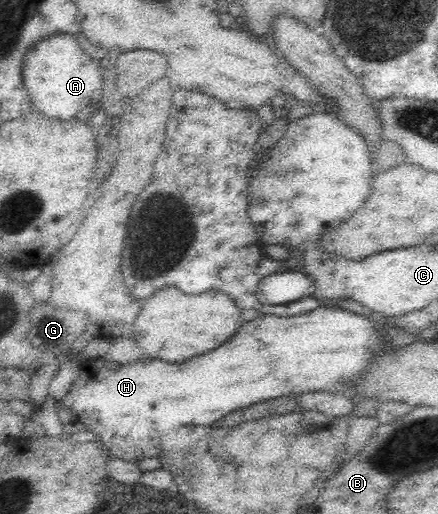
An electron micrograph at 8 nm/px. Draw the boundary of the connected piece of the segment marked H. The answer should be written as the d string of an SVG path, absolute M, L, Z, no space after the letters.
M319 306L308 313L297 315L296 317L282 317L277 315L270 315L261 313L259 317L254 320L243 322L241 328L233 335L233 338L229 339L229 342L225 346L221 346L219 350L213 350L209 354L201 354L189 362L183 362L183 364L173 364L173 362L161 362L161 360L151 359L151 362L143 364L141 361L137 361L137 364L123 364L121 363L108 363L103 359L97 359L95 361L89 360L86 364L83 364L86 375L84 378L75 381L69 391L67 397L62 402L56 403L59 407L71 408L71 412L74 414L75 421L83 422L87 426L88 430L91 430L93 434L100 436L99 443L102 445L106 452L106 455L113 458L122 458L129 462L136 462L141 458L153 458L157 457L160 450L160 438L173 428L179 426L179 424L193 424L193 426L207 426L207 424L213 424L215 420L223 418L225 414L233 412L233 410L239 410L239 408L245 408L249 404L255 404L255 402L261 402L261 400L269 400L269 398L279 398L279 396L285 396L285 394L301 394L301 392L321 392L321 390L331 390L333 386L339 386L339 384L345 384L347 380L355 380L361 376L361 372L369 366L369 360L375 358L377 350L381 350L385 346L383 342L383 326L377 326L373 324L371 320L367 320L365 316L359 316L351 310L339 310L339 308L333 308L333 306Z

